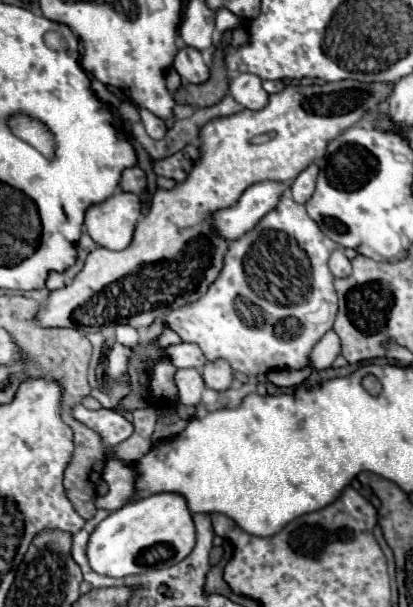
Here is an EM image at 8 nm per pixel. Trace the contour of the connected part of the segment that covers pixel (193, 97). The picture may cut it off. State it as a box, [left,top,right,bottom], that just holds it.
[174,54,228,106]

